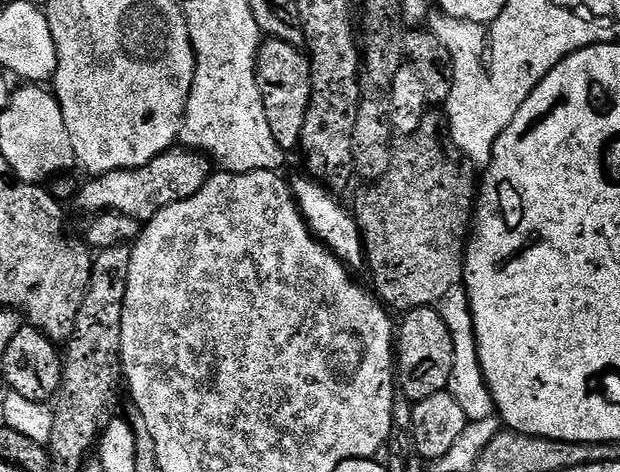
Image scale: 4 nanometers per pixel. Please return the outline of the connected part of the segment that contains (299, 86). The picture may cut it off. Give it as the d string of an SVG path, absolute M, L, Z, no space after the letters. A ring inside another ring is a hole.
M265 39L257 54L256 81L266 106L266 118L270 122L274 142L282 146L284 153L295 153L300 146L302 126L306 126L306 110L312 97L311 59L290 42Z

